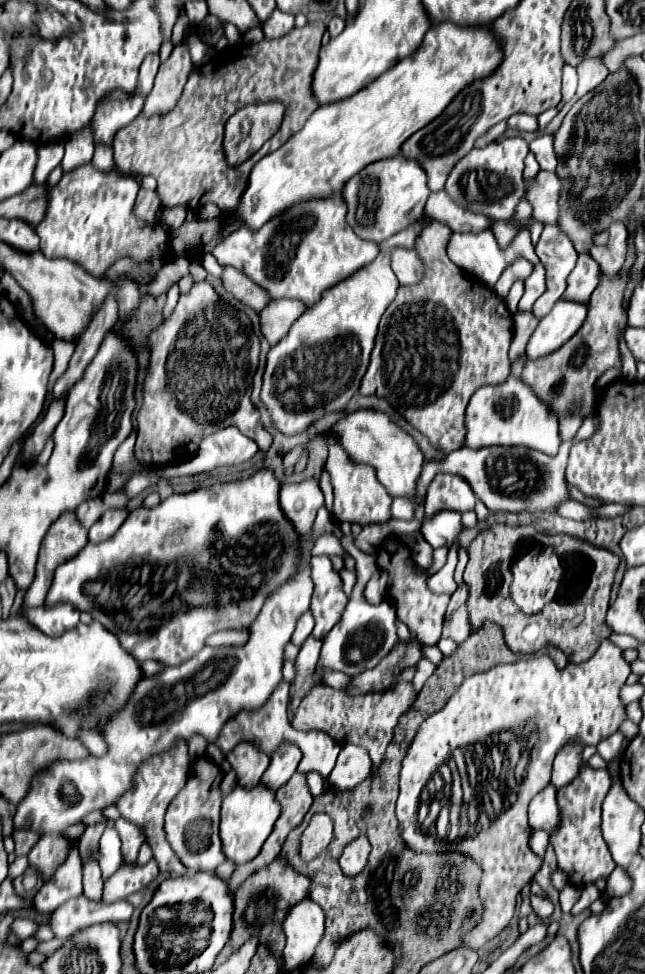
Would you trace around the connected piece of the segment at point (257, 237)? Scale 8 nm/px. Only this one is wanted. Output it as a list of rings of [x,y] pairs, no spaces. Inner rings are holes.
[[[341,192],[321,200],[305,200],[289,206],[259,230],[239,228],[239,232],[233,232],[215,248],[213,256],[221,266],[233,266],[247,274],[273,298],[291,298],[313,306],[327,288],[367,266],[379,254],[379,246],[359,240],[351,232],[345,214],[347,204]]]

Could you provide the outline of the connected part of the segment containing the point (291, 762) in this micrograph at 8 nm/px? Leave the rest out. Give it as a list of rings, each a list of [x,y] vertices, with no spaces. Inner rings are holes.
[[[281,744],[271,754],[271,764],[263,774],[263,784],[267,784],[271,790],[281,788],[297,770],[297,764],[301,760],[301,752],[295,744]]]

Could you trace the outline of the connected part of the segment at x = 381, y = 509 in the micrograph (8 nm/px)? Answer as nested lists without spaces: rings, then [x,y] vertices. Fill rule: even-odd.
[[[333,444],[329,448],[329,456],[325,462],[325,470],[331,476],[331,486],[335,492],[335,518],[339,522],[357,522],[361,526],[367,524],[387,524],[391,520],[391,496],[387,490],[379,484],[375,470],[367,464],[351,464],[349,456],[343,454],[343,448],[339,444]]]

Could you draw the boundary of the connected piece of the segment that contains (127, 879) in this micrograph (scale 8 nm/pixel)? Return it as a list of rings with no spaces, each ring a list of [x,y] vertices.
[[[149,860],[145,866],[123,866],[119,868],[109,880],[105,880],[103,888],[103,902],[115,902],[129,894],[135,894],[147,888],[159,876],[159,866],[155,860]]]

